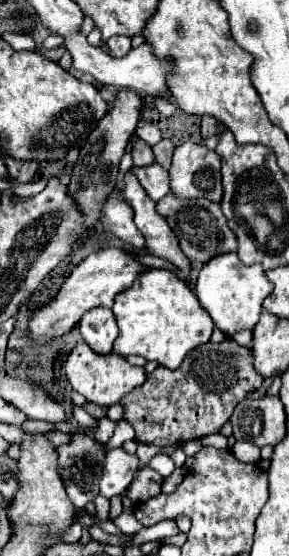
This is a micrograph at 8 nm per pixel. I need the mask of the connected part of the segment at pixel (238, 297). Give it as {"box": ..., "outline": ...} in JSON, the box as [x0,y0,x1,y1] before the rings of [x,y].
{"box":[195,253,273,335],"outline":[[[237,253],[229,255],[217,255],[217,259],[211,259],[201,271],[195,285],[195,295],[201,303],[201,307],[209,313],[215,327],[219,327],[225,335],[235,335],[243,329],[253,329],[259,321],[259,315],[263,311],[263,299],[271,293],[273,285],[263,275],[261,265],[243,265],[237,257]]]}

